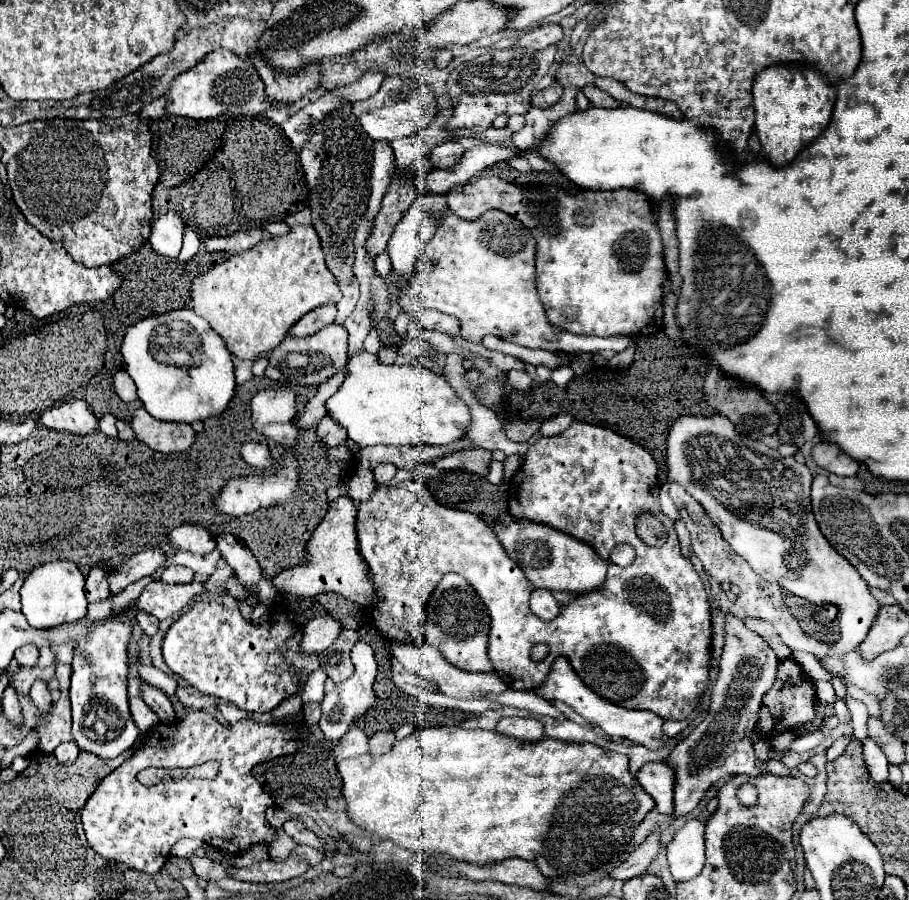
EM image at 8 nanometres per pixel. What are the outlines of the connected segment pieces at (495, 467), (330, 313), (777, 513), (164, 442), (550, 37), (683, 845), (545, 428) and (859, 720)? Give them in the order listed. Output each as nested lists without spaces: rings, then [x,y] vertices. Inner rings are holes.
[[[490,462],[490,472],[488,472],[488,480],[492,482],[492,484],[500,484],[500,482],[504,482],[504,466],[502,466],[502,462]]]
[[[328,304],[328,306],[322,306],[322,308],[316,308],[308,314],[304,314],[288,332],[290,338],[302,338],[302,336],[310,336],[314,334],[316,330],[332,324],[336,318],[336,306]]]
[[[720,414],[714,416],[680,416],[674,426],[670,428],[668,436],[668,452],[666,452],[666,466],[668,466],[668,478],[664,486],[670,486],[672,482],[678,482],[686,488],[686,492],[696,498],[704,510],[708,510],[708,516],[716,522],[720,528],[724,540],[734,548],[736,554],[740,554],[756,574],[760,574],[764,580],[780,584],[784,590],[816,604],[834,604],[840,612],[840,626],[842,636],[836,644],[836,654],[832,658],[824,658],[826,670],[830,674],[842,676],[842,664],[840,654],[846,654],[848,650],[854,650],[870,632],[878,612],[880,602],[874,600],[868,582],[856,572],[856,568],[844,560],[822,536],[812,508],[810,508],[810,484],[812,474],[804,464],[798,464],[792,456],[782,458],[778,450],[764,446],[762,442],[742,440],[740,434],[736,434],[732,422]]]
[[[138,408],[132,418],[132,428],[140,442],[162,454],[188,450],[194,442],[194,428],[190,424],[162,422],[152,418],[144,408]]]
[[[542,24],[542,26],[536,26],[536,28],[528,30],[526,34],[522,34],[522,38],[518,40],[516,46],[544,50],[552,44],[558,44],[562,40],[562,36],[564,36],[564,28],[560,24]]]
[[[688,820],[668,844],[668,862],[674,882],[686,882],[702,872],[705,863],[705,825]]]
[[[558,414],[558,416],[542,422],[540,434],[542,434],[542,436],[554,436],[554,434],[558,434],[558,432],[564,432],[570,424],[572,424],[572,416],[570,416],[570,414]]]
[[[844,696],[844,702],[852,714],[852,724],[854,724],[854,736],[858,740],[864,740],[868,736],[868,730],[866,730],[866,722],[868,722],[868,710],[862,702],[850,698],[850,696]]]

